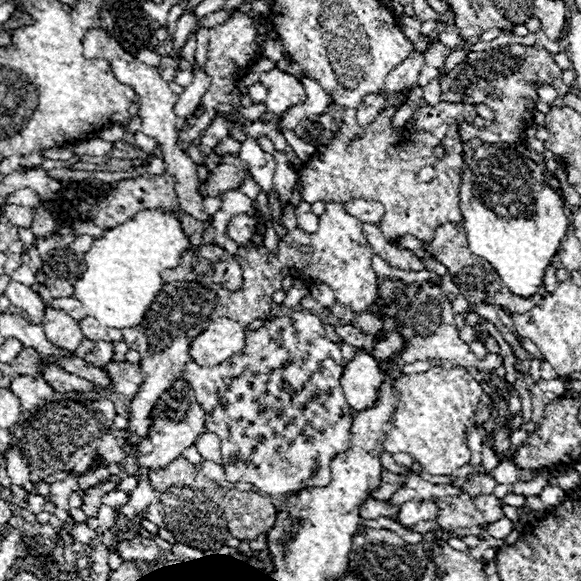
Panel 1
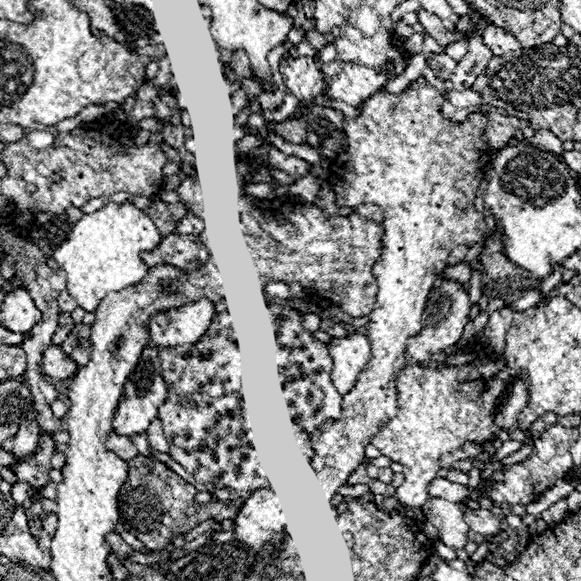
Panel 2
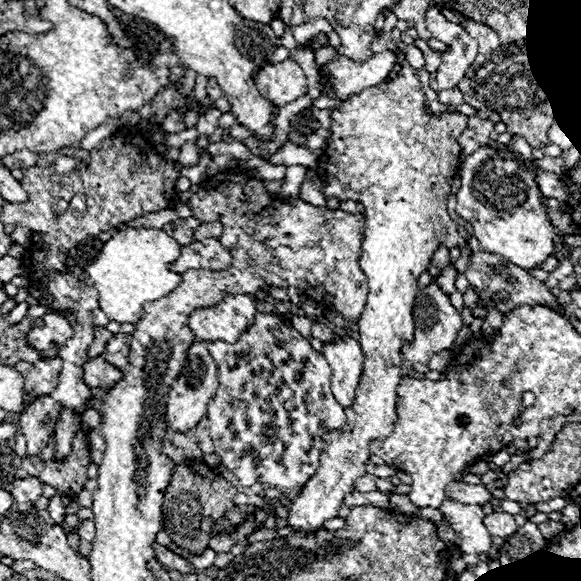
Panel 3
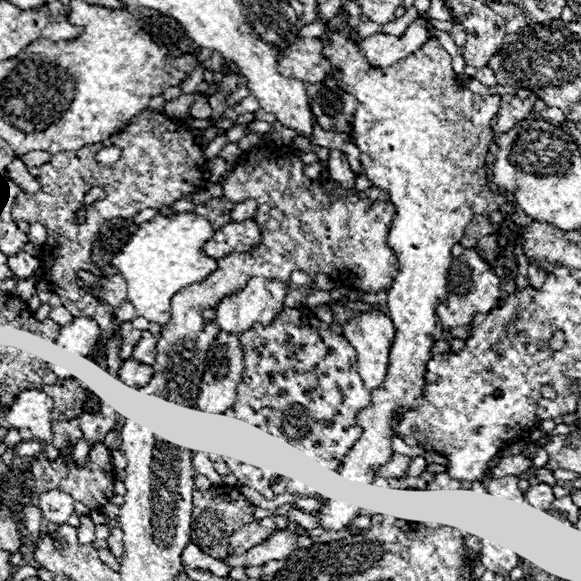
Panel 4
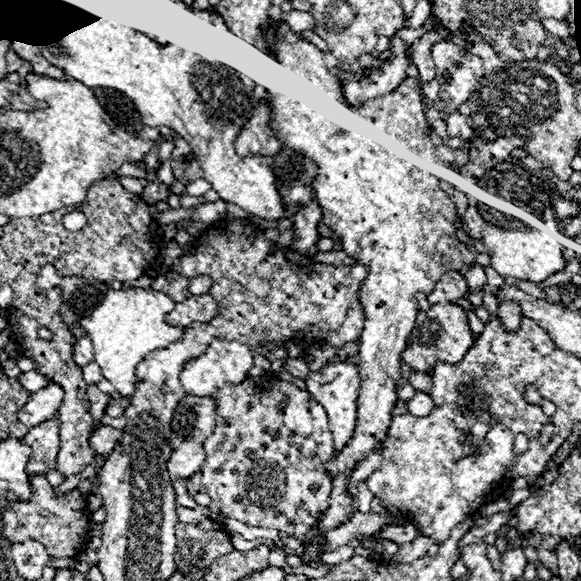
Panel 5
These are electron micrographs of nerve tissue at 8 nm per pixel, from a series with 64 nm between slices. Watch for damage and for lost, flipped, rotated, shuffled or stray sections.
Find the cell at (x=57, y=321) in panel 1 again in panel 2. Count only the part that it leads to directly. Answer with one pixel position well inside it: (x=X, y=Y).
(x=17, y=313)

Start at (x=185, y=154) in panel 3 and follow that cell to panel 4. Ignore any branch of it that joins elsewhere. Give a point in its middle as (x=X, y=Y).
(x=214, y=148)

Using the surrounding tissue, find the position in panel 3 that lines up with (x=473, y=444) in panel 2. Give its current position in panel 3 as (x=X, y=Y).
(x=483, y=449)

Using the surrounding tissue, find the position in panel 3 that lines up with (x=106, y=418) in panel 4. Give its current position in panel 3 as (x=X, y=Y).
(x=82, y=396)

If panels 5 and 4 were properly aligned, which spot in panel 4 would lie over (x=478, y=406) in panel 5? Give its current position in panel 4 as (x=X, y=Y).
(x=508, y=351)

